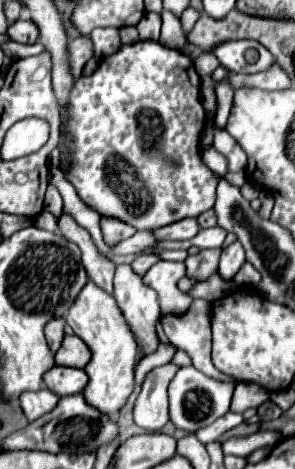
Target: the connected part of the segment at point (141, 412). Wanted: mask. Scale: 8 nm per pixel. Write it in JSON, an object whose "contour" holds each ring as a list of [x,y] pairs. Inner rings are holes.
{"contour":[[[165,364],[153,368],[145,380],[141,394],[137,396],[133,416],[135,424],[145,430],[159,430],[169,422],[169,398],[167,386],[177,372],[175,364]]]}

